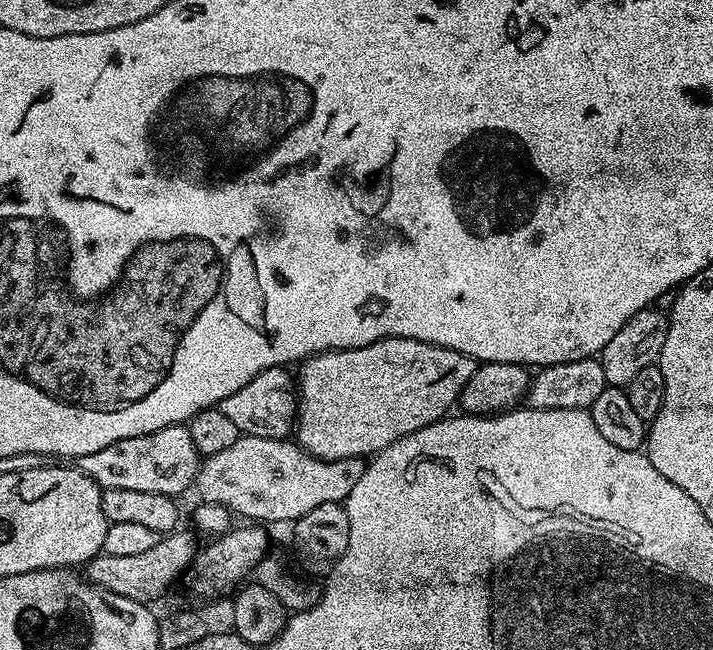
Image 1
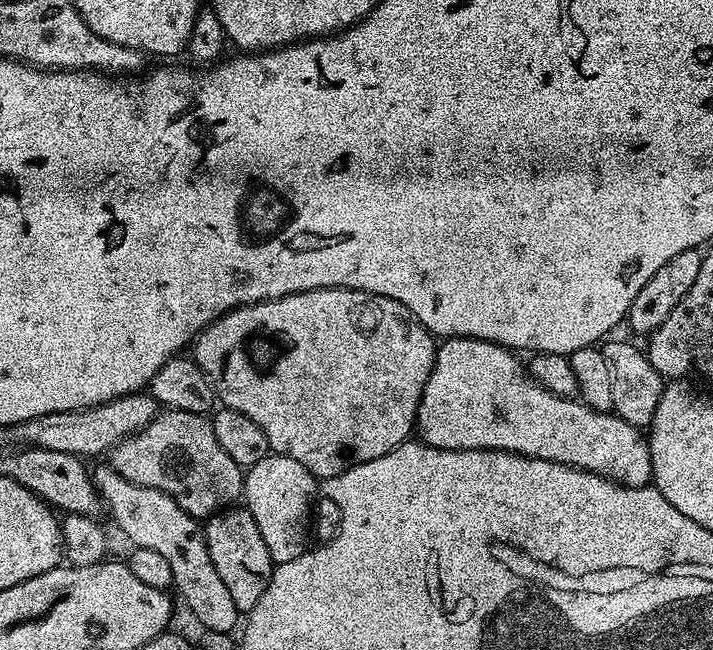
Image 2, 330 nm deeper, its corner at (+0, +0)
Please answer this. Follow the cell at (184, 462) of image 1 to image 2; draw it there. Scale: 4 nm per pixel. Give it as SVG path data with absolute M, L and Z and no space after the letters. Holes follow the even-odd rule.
M161 411L141 432L127 436L119 444L116 454L114 467L124 478L140 486L150 486L154 490L162 490L166 494L182 498L184 509L197 518L212 517L217 512L235 505L244 490L245 469L240 468L238 462L234 462L234 458L230 458L230 454L222 450L222 446L218 446L211 419L198 412Z

